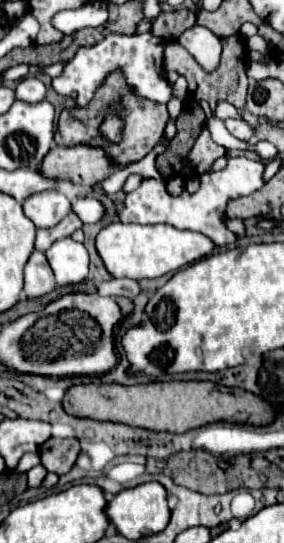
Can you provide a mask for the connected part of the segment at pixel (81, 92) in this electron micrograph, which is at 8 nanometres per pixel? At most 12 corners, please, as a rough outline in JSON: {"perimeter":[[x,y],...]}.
{"perimeter":[[152,33],[108,35],[78,49],[60,77],[60,95],[86,107],[114,69],[156,103],[172,85],[160,77],[164,41]]}

